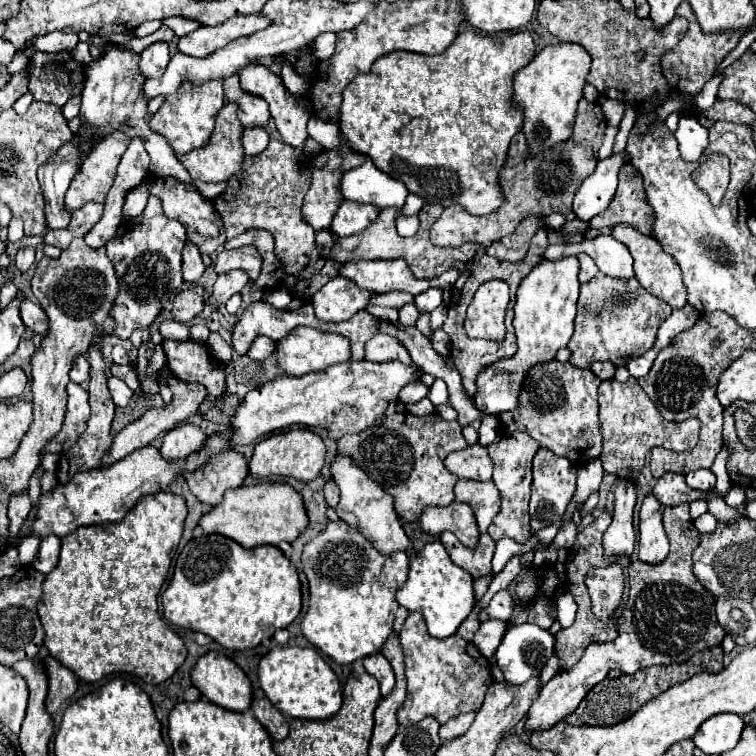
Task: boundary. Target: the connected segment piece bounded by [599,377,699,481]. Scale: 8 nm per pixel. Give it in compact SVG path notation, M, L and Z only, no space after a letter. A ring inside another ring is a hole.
M629 377L625 383L619 383L615 379L607 379L601 383L599 421L603 433L603 469L619 477L635 477L635 481L639 479L645 465L645 457L653 447L687 451L693 449L699 441L699 421L695 421L693 417L683 423L671 423L663 419L659 409L655 409L655 403L649 401L647 393L643 393L635 377Z

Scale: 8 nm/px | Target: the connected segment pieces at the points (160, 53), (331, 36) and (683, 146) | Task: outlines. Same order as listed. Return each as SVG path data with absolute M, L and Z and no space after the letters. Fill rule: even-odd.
M159 41L159 43L153 43L149 45L143 53L141 53L141 71L143 75L149 79L149 77L161 77L167 69L167 63L169 63L169 45Z
M321 33L315 41L313 41L313 53L317 59L329 59L335 51L335 33Z
M681 115L679 129L675 131L675 139L679 141L681 157L687 163L699 163L705 155L705 149L707 149L709 131L703 125L699 125L693 117Z

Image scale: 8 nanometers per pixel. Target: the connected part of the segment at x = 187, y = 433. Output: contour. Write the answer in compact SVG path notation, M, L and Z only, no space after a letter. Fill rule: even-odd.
M183 423L177 425L175 429L167 431L163 437L163 445L161 445L161 455L165 459L177 459L177 457L187 457L193 451L201 449L205 443L207 435L191 423Z

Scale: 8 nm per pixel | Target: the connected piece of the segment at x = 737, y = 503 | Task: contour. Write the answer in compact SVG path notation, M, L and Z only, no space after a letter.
M733 487L727 495L725 495L725 501L731 505L731 507L741 507L745 503L745 489L741 487Z

